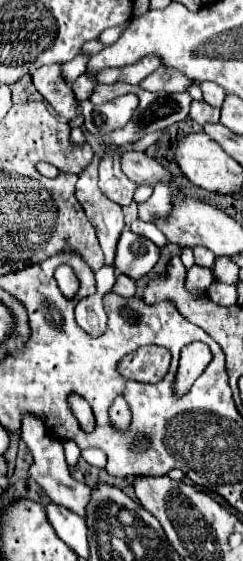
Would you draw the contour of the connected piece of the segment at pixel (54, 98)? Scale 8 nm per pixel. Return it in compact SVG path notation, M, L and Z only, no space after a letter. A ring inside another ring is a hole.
M41 66L31 78L37 92L53 106L61 118L75 118L75 96L71 86L61 78L59 66Z

